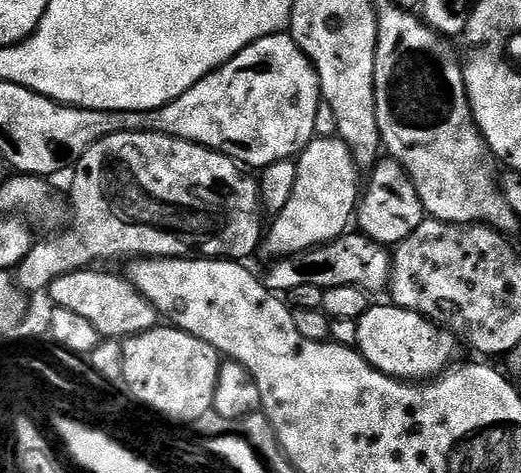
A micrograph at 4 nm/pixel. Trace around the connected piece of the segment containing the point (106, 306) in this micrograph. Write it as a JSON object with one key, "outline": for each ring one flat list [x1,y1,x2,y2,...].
{"outline":[[82,269,63,273,51,281,47,298,53,307,69,309,76,316,83,317,94,326,106,340,121,341,130,335,138,335,158,326,159,316,150,303,134,289,128,278,108,275,105,271]]}

